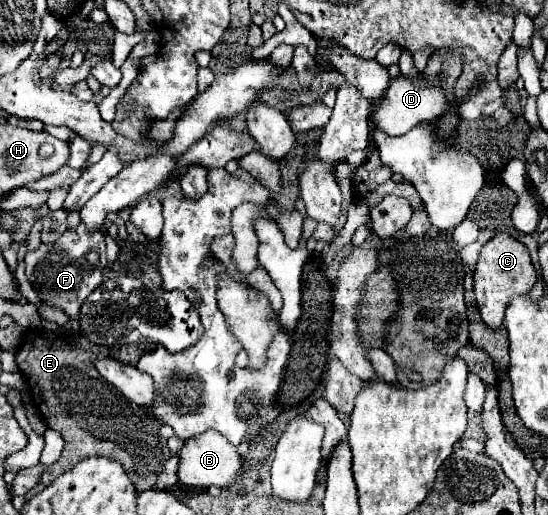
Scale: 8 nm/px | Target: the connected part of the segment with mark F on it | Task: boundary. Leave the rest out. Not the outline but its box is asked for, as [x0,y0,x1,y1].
[25,226,107,318]

